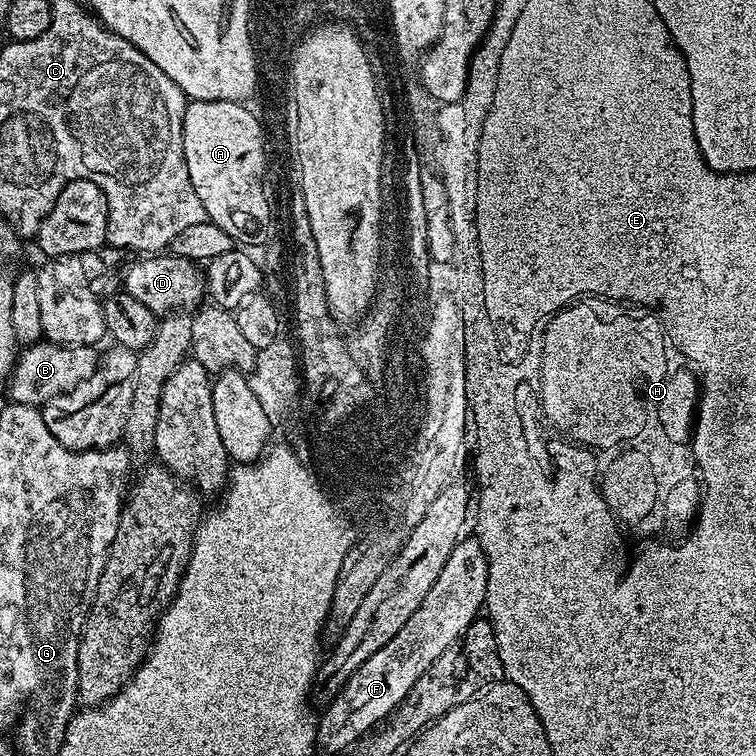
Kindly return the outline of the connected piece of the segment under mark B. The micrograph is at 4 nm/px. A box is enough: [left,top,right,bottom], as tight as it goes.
[6,342,98,408]

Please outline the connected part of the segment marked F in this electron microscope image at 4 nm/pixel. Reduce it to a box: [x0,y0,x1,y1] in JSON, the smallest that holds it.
[316,538,487,753]

